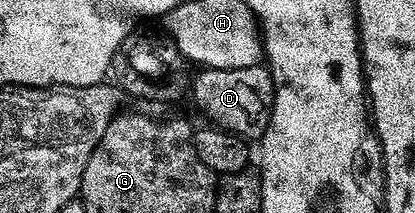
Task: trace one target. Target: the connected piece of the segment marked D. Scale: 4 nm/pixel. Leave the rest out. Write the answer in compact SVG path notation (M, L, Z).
M256 65L245 69L213 69L208 67L198 72L200 75L193 79L189 87L189 95L195 103L208 115L214 126L226 128L235 135L240 135L248 141L260 140L268 122L271 120L271 106L275 100L275 82L271 79L270 70L266 66Z

